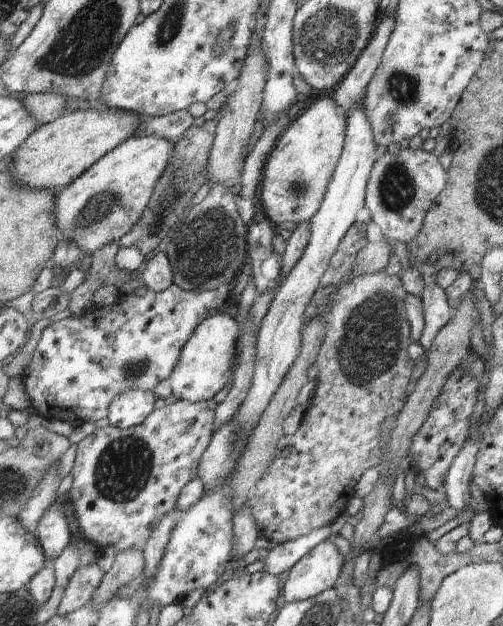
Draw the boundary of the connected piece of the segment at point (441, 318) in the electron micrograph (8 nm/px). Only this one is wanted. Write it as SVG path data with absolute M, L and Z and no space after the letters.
M420 264L414 267L421 273L424 283L423 295L420 299L424 326L418 343L422 351L427 353L434 335L455 315L456 311L448 304L444 290L435 284L436 269L430 264Z

